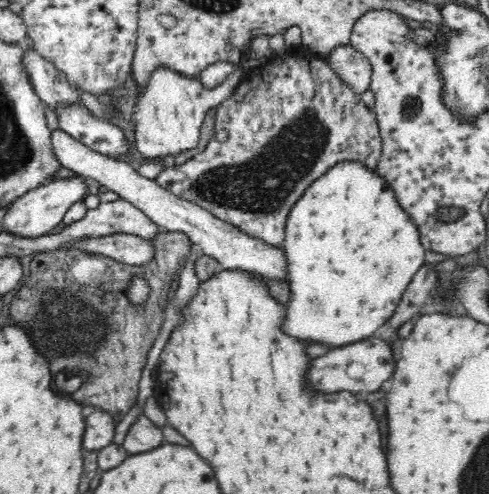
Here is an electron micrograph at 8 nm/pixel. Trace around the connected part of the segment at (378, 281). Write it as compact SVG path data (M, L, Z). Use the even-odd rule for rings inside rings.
M342 160L326 170L326 174L318 177L300 196L289 212L285 226L285 242L283 251L286 255L287 273L285 281L290 287L290 302L286 304L286 318L281 324L281 329L298 340L310 340L328 348L342 347L360 340L369 339L384 322L395 313L396 307L404 296L414 273L426 263L426 250L422 245L420 233L409 214L398 204L392 187L377 173L376 169L366 168L357 160Z

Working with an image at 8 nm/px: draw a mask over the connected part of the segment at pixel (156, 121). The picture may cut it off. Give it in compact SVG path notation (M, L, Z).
M156 68L134 105L133 123L138 154L146 161L166 160L171 163L176 154L192 150L198 144L206 112L222 104L236 90L242 77L241 69L236 70L219 87L211 90L204 88L194 77L168 68Z

